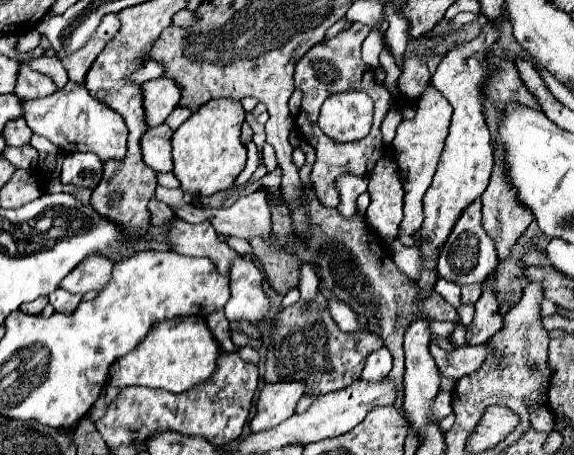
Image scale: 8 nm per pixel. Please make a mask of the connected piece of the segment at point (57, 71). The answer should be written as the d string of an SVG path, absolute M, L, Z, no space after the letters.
M35 57L35 59L29 59L27 65L33 67L35 71L39 71L39 73L49 75L49 77L57 83L59 89L61 89L61 87L65 85L65 81L67 81L67 73L65 73L61 61L55 59L55 57Z

